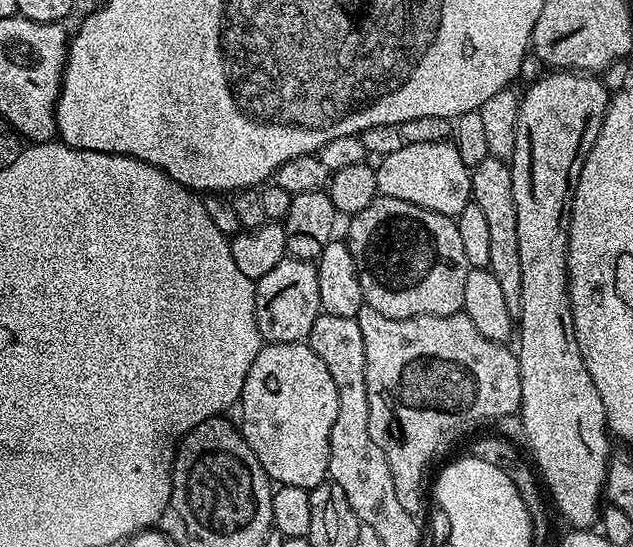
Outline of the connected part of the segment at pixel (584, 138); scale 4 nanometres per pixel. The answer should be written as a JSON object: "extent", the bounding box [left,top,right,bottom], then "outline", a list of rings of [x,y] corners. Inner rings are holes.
{"extent":[509,68,612,528],"outline":[[[559,68],[545,74],[536,77],[528,85],[532,86],[522,91],[519,98],[516,143],[509,159],[513,204],[517,204],[517,252],[521,256],[521,300],[517,311],[517,353],[521,372],[518,413],[523,414],[523,434],[531,449],[530,457],[533,462],[535,457],[534,465],[553,506],[555,501],[556,508],[572,522],[572,527],[591,528],[601,513],[601,499],[605,494],[607,468],[612,455],[611,446],[607,443],[609,427],[605,404],[601,404],[597,384],[593,384],[593,376],[589,376],[589,368],[585,368],[585,360],[581,360],[581,348],[573,328],[571,293],[567,287],[567,245],[575,185],[589,156],[589,148],[593,148],[597,132],[601,132],[609,91],[598,77],[587,72]]]}

